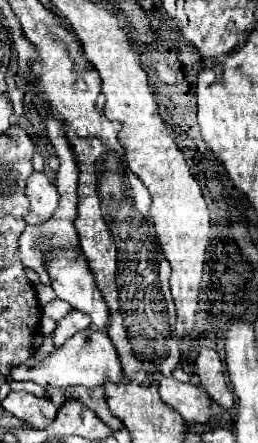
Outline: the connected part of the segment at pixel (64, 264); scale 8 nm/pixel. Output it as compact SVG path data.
M64 248L60 250L52 250L52 252L46 252L46 258L48 258L48 274L50 274L50 280L52 280L52 288L56 292L56 296L68 304L72 304L76 310L84 312L86 316L90 316L92 324L90 328L94 330L106 330L108 324L110 324L110 310L104 302L104 298L100 296L98 288L96 288L96 282L94 282L94 276L88 268L88 262L82 254L76 254L74 250L72 252L64 252Z

